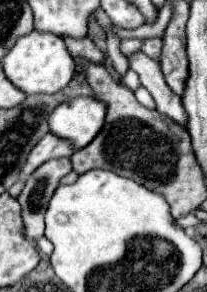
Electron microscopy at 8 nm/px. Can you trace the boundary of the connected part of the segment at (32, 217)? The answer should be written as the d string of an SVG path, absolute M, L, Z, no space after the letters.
M56 158L44 162L28 180L18 196L22 204L22 218L26 224L26 234L34 240L44 234L44 212L54 190L60 184L60 178L72 172L70 158Z

